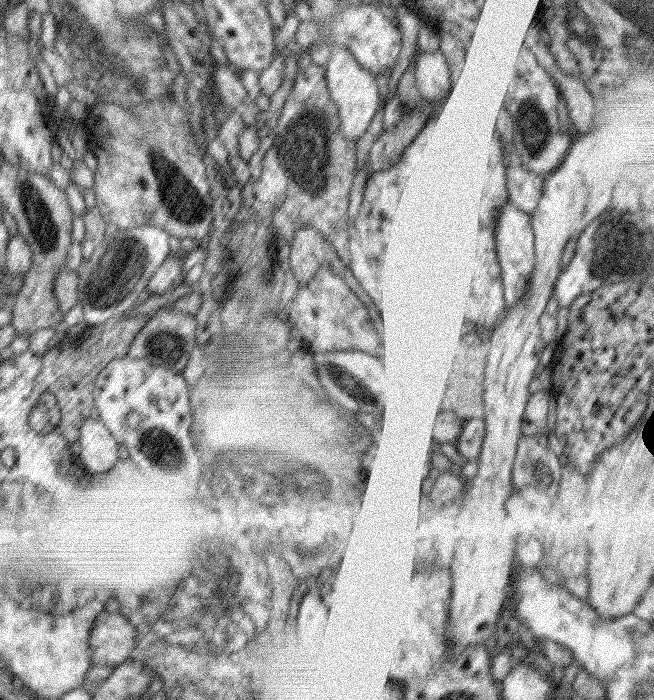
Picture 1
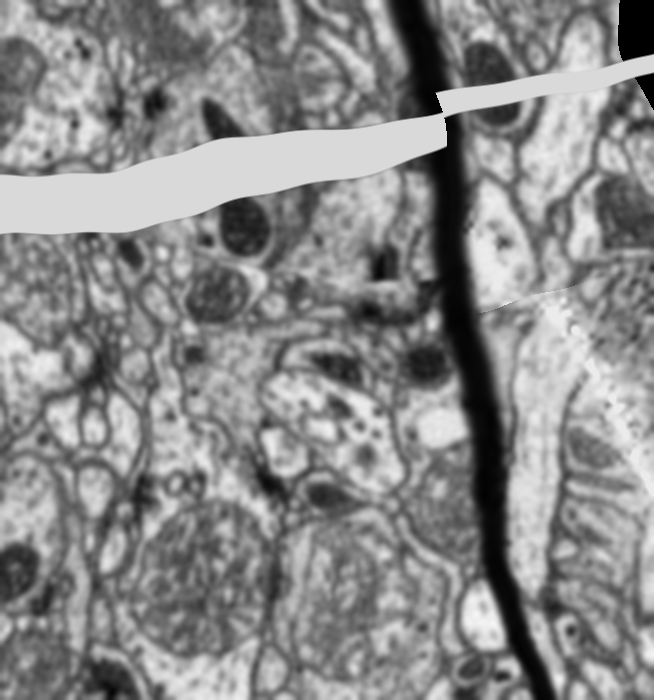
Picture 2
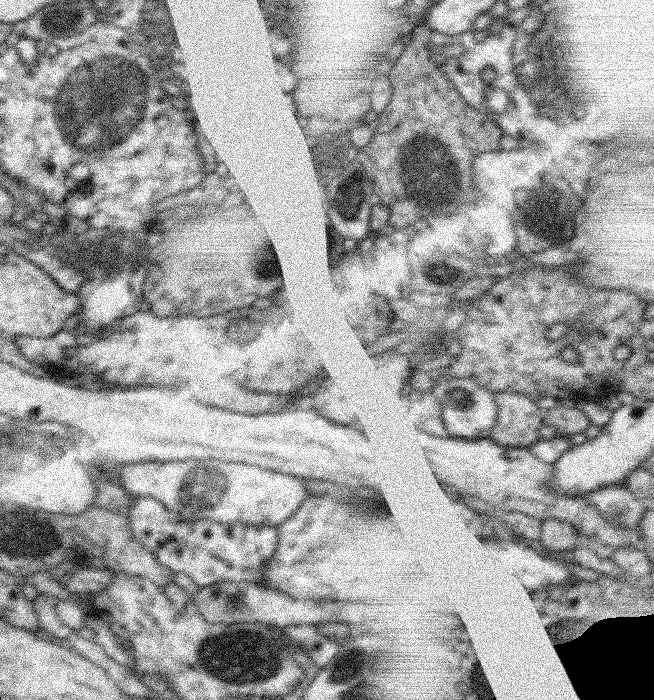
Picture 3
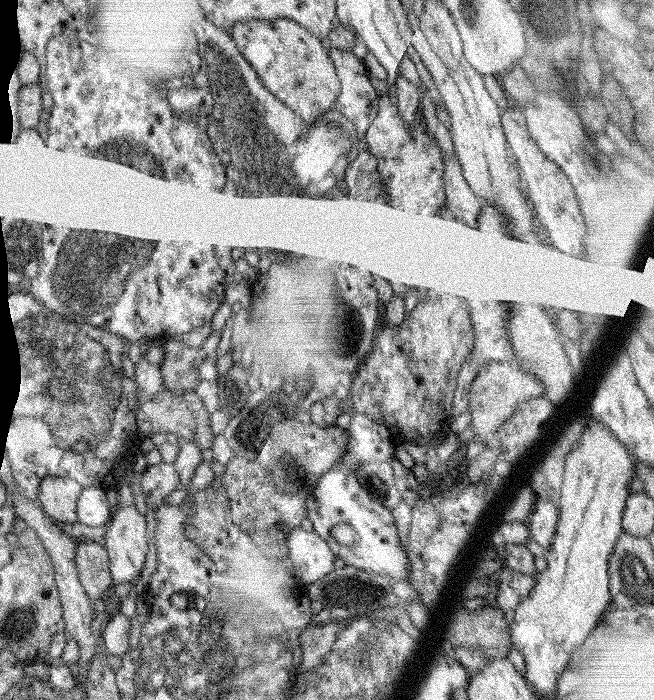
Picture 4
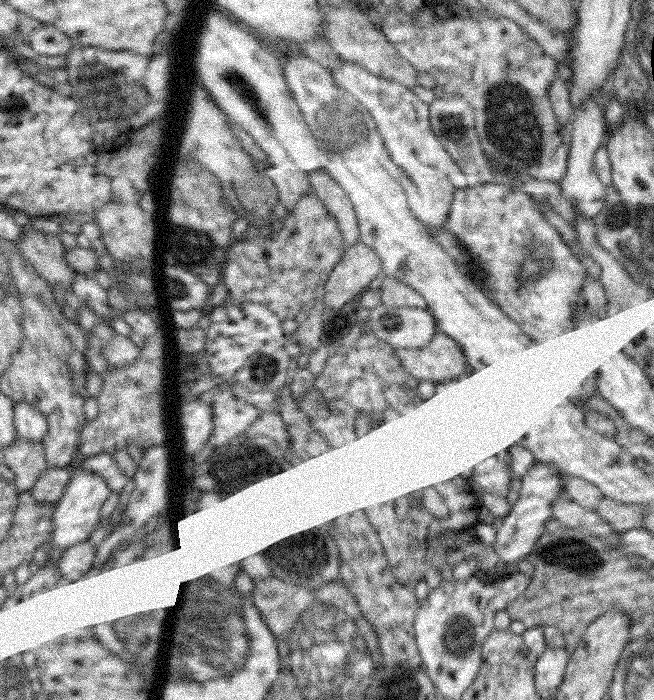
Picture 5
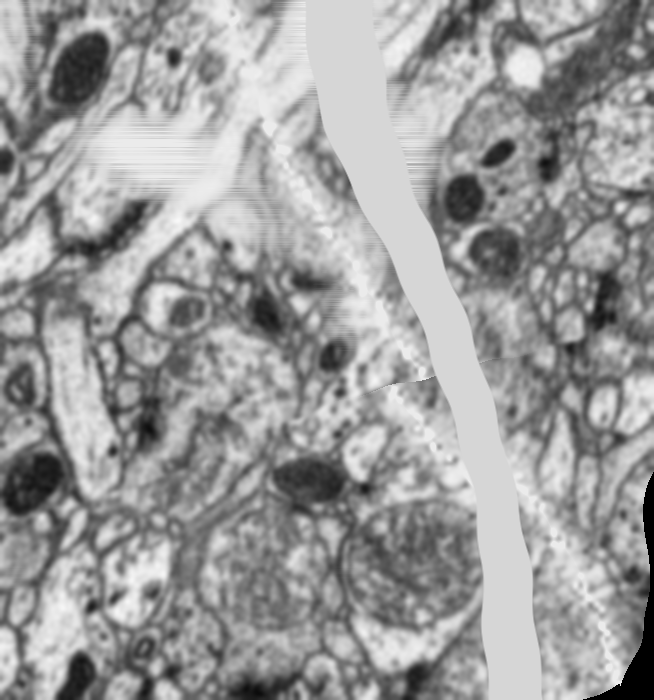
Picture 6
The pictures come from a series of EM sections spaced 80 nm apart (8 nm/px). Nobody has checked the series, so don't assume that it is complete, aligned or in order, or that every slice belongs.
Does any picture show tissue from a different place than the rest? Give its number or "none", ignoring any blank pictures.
none

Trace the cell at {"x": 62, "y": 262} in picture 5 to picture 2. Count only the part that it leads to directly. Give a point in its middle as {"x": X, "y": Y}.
{"x": 156, "y": 299}

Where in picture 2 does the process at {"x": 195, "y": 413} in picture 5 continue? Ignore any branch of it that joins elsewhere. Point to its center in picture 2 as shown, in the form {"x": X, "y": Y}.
{"x": 286, "y": 453}

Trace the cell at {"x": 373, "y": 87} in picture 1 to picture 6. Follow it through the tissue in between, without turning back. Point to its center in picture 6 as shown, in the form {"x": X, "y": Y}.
{"x": 198, "y": 96}

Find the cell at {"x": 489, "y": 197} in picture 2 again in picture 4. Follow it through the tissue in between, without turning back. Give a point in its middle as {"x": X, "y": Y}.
{"x": 620, "y": 403}

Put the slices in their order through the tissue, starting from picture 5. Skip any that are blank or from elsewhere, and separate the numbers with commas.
5, 3, 6, 4, 2, 1

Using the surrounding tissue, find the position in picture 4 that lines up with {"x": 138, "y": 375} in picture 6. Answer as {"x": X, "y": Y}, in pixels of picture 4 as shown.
{"x": 509, "y": 530}

